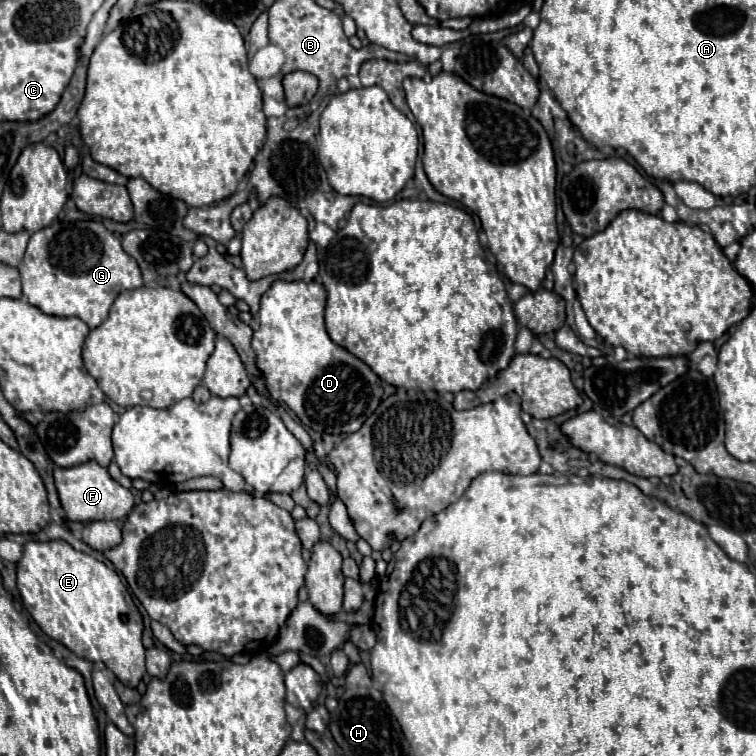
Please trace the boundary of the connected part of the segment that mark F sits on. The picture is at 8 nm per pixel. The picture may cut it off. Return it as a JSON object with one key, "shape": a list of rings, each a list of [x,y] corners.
{"shape":[[[86,462],[74,468],[56,468],[54,482],[60,496],[60,504],[66,512],[66,518],[72,522],[94,522],[94,520],[124,520],[132,506],[134,496],[128,488],[120,486],[106,468],[96,462]]]}

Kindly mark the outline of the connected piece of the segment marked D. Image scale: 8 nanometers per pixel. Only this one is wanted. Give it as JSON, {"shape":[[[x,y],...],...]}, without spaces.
{"shape":[[[276,280],[260,302],[260,328],[252,336],[256,364],[264,376],[272,398],[284,402],[302,422],[302,426],[326,434],[352,434],[378,408],[382,398],[382,380],[348,350],[334,344],[324,326],[326,290],[320,282],[282,282]]]}

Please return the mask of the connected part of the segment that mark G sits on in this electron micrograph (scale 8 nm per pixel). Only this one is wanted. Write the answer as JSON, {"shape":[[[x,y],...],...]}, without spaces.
{"shape":[[[56,220],[48,228],[34,232],[30,236],[18,272],[22,278],[22,294],[26,302],[30,302],[32,306],[40,308],[44,314],[50,316],[76,316],[84,320],[90,330],[94,330],[106,320],[108,310],[120,292],[136,290],[142,286],[142,274],[136,260],[128,256],[122,250],[120,240],[112,232],[108,232],[102,222],[96,220],[82,220],[82,234],[80,234],[80,224],[62,222],[62,220]]]}

